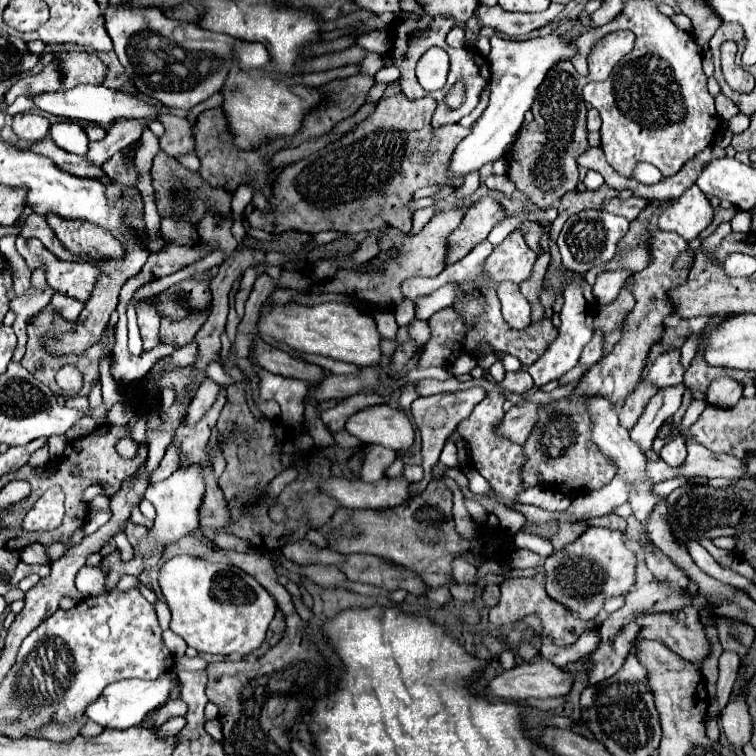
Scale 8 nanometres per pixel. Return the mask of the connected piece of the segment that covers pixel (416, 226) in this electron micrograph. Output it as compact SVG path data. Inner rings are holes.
M420 208L420 210L416 210L412 220L412 230L407 235L418 234L422 230L422 226L430 222L432 216L434 216L434 208Z

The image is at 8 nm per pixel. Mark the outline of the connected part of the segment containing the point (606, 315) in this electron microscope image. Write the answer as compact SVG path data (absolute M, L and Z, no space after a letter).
M630 276L618 298L606 306L600 306L596 318L594 318L594 328L602 328L606 332L604 338L604 354L612 352L614 344L622 338L622 328L624 328L624 318L630 314L632 306L634 306L634 294L632 294L632 286L634 286L634 278Z

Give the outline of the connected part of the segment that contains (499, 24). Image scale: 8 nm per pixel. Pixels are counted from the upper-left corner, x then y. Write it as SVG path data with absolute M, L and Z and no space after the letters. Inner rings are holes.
M554 2L542 14L520 14L520 12L506 12L500 6L492 6L492 8L478 6L474 12L474 18L480 22L480 26L488 26L502 36L516 38L550 24L562 10L564 6Z

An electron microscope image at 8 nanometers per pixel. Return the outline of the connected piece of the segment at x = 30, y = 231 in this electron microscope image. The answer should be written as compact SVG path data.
M30 214L28 218L26 218L26 224L24 224L24 228L22 228L22 232L20 232L22 236L26 236L26 238L38 238L56 258L60 258L60 260L78 260L76 256L72 256L68 250L64 250L64 246L60 244L60 240L52 234L52 228L48 226L48 222L46 222L46 218L44 216L38 216L38 214Z

